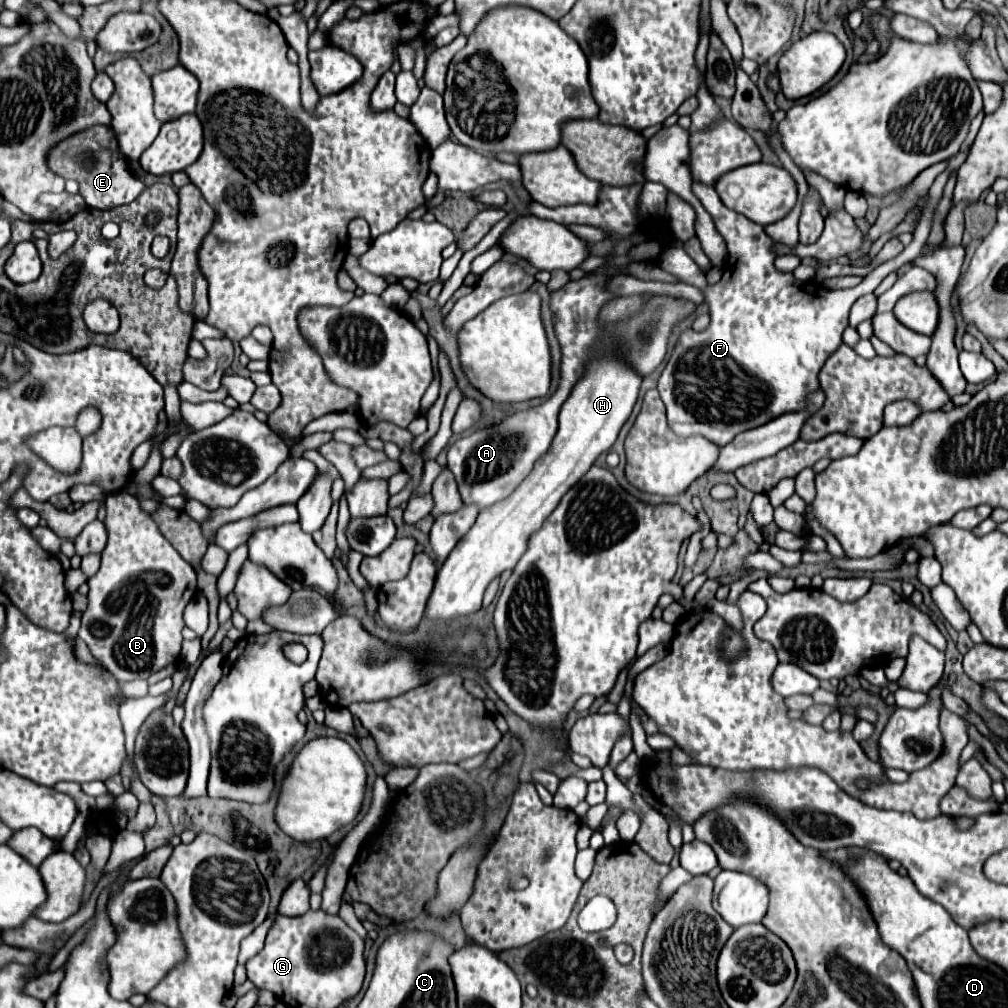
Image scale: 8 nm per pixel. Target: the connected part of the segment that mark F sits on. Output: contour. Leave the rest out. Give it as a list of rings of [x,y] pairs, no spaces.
[[[943,171],[931,185],[931,201],[921,217],[921,223],[917,225],[917,229],[913,233],[911,245],[907,245],[903,249],[903,253],[897,255],[895,259],[873,269],[867,277],[863,277],[863,281],[857,287],[843,289],[843,291],[825,289],[817,281],[801,283],[793,277],[793,273],[783,273],[783,271],[775,269],[775,265],[773,265],[773,261],[777,259],[777,253],[773,251],[775,241],[765,233],[765,229],[759,223],[753,223],[751,219],[747,219],[745,215],[727,209],[713,187],[695,183],[693,193],[699,197],[703,207],[711,213],[717,231],[723,235],[723,239],[727,243],[729,255],[723,265],[723,277],[717,285],[707,285],[706,276],[686,253],[681,242],[675,242],[667,247],[658,261],[660,268],[675,275],[677,279],[699,287],[705,297],[705,303],[709,305],[709,313],[711,313],[711,323],[705,331],[693,331],[693,329],[681,331],[677,345],[673,347],[671,357],[659,377],[657,389],[667,407],[667,419],[669,419],[671,431],[675,431],[675,435],[679,435],[679,437],[703,435],[705,439],[723,447],[723,445],[731,443],[731,439],[735,439],[735,435],[739,435],[743,431],[755,429],[755,427],[771,421],[777,415],[783,415],[789,411],[799,411],[805,405],[807,391],[811,393],[819,387],[817,375],[819,375],[823,363],[843,343],[841,333],[849,325],[847,317],[849,317],[851,305],[863,293],[873,293],[875,287],[883,281],[883,277],[887,277],[887,273],[897,271],[903,263],[913,261],[919,255],[919,251],[923,249],[923,245],[929,237],[929,229],[931,229],[931,213],[943,195],[947,177],[949,177],[949,173]]]

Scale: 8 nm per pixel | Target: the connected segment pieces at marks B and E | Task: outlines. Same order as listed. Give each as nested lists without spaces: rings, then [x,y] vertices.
[[[125,491],[111,493],[105,499],[105,509],[107,515],[103,523],[109,535],[105,547],[115,547],[115,557],[111,557],[111,573],[95,573],[87,581],[89,605],[81,617],[79,639],[87,643],[91,655],[103,667],[107,667],[107,671],[111,671],[121,683],[135,679],[149,679],[149,675],[157,673],[167,665],[173,665],[181,657],[181,643],[183,643],[181,631],[185,627],[183,611],[197,593],[197,577],[193,567],[159,533],[149,515],[141,511],[137,497]]]
[[[105,125],[89,127],[59,143],[49,153],[49,169],[57,175],[63,175],[65,179],[77,179],[81,183],[81,195],[85,197],[87,205],[95,209],[113,209],[127,205],[147,189],[147,185],[131,173],[125,155],[119,153],[113,129]]]

